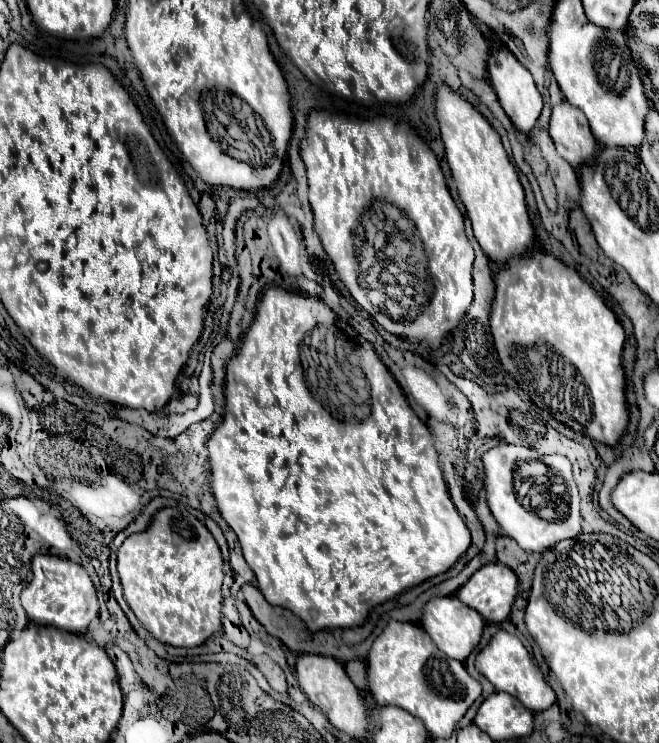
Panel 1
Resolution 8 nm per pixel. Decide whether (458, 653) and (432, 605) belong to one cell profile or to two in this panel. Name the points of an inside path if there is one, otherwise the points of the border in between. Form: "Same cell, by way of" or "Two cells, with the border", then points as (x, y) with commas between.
Same cell, by way of (461, 650)

